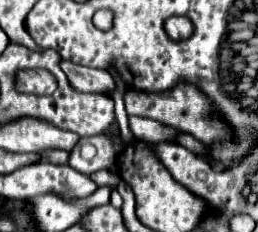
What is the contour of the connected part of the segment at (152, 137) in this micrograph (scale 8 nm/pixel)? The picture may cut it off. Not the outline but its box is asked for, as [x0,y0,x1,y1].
[128,116,179,142]

